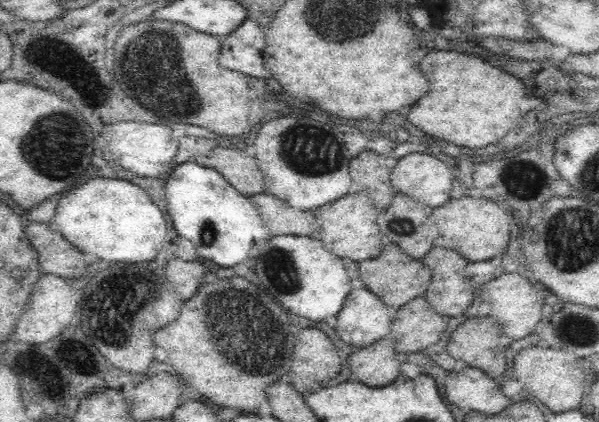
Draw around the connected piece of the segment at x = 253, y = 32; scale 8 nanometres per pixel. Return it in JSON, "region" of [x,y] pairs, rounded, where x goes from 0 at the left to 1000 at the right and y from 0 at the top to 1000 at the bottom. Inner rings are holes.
{"region":[[[411,43],[391,73],[369,90],[366,152],[412,182],[441,187],[452,173],[442,161],[442,83],[427,47]]]}

